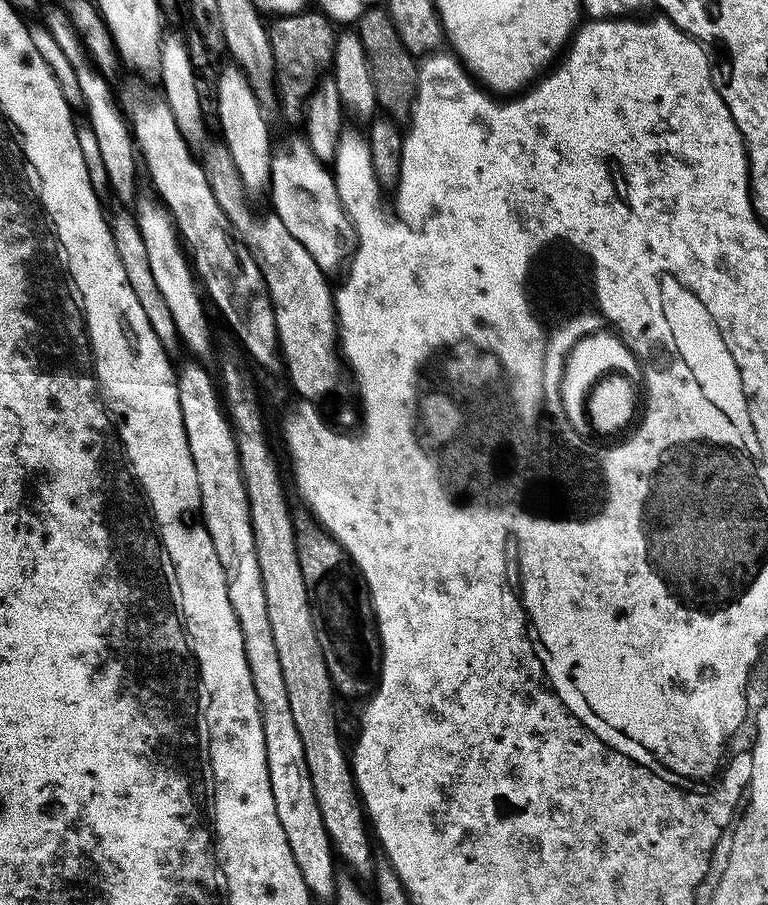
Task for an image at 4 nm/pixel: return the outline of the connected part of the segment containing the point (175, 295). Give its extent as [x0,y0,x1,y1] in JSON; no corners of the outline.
[136,198,214,354]

